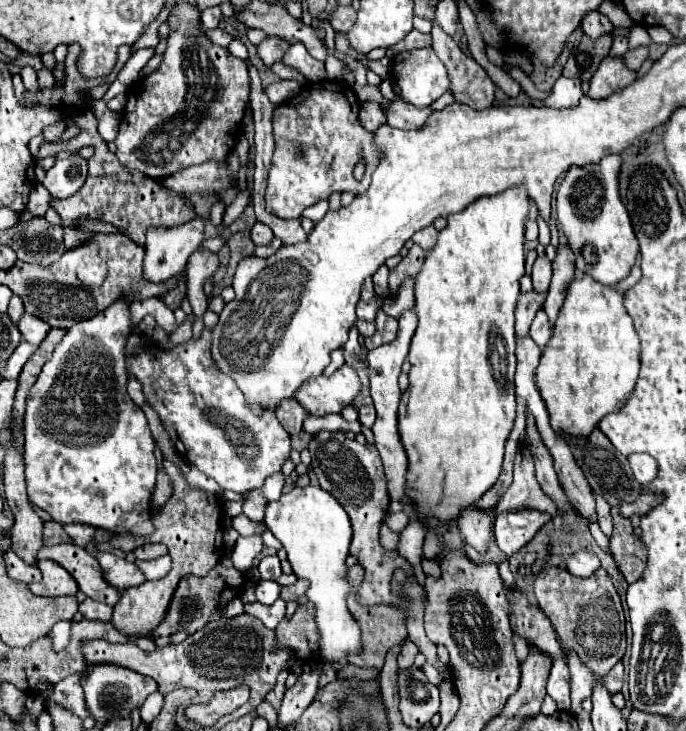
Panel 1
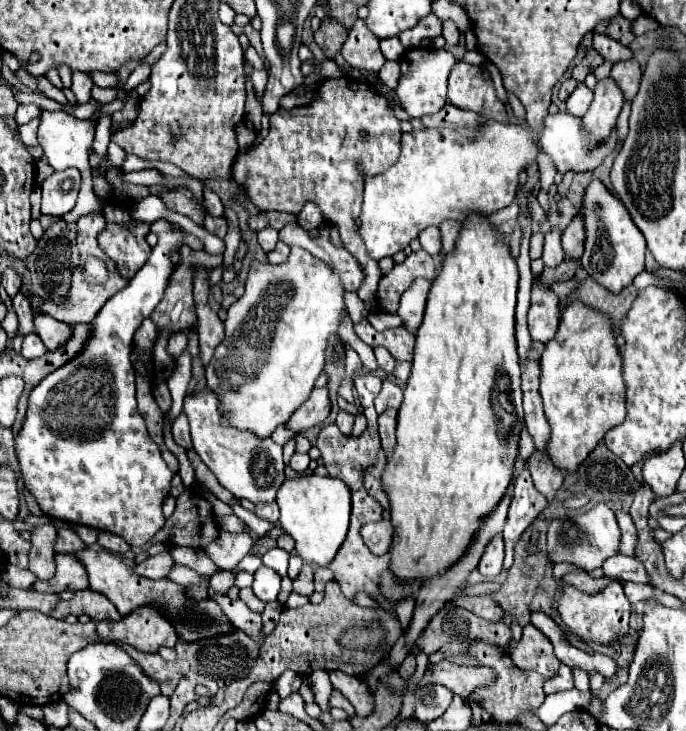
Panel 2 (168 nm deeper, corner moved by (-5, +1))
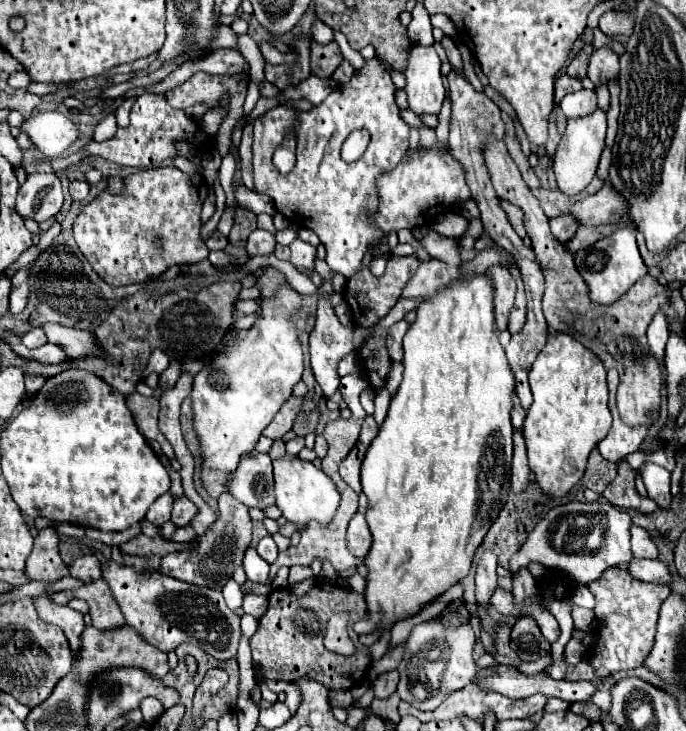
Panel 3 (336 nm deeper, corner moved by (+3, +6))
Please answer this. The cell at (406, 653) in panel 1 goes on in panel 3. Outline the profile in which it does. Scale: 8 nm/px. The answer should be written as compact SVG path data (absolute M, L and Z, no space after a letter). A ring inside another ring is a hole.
M389 671L389 673L379 675L379 677L373 681L375 695L377 695L377 697L381 697L381 699L387 699L389 695L393 695L393 693L395 693L397 683L399 683L399 671Z

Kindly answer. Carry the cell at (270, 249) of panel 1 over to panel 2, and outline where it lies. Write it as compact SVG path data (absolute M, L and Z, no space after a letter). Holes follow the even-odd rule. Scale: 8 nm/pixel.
M279 242L277 248L273 252L269 252L267 256L269 256L269 262L271 264L283 264L289 258L289 246L283 244L283 242Z

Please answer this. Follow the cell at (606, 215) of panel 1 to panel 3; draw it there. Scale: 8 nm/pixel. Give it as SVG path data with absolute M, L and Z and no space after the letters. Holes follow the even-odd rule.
M621 227L609 237L599 239L597 243L589 245L587 249L581 249L575 253L575 265L583 279L589 285L591 299L601 305L611 305L615 299L619 299L639 277L647 275L647 267L639 255L637 243L635 243L635 231L629 227Z

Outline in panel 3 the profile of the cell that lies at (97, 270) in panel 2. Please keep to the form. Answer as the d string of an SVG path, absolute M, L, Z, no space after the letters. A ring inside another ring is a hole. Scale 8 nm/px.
M71 181L71 185L69 185L69 193L71 193L73 201L79 203L79 201L83 201L83 199L89 195L89 185L83 183L83 181Z

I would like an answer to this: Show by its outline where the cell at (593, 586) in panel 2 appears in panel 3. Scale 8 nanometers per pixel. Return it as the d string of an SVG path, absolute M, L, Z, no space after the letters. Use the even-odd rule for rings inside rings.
M609 567L595 583L587 583L587 587L597 599L593 613L597 621L601 621L601 629L595 629L599 643L589 651L589 663L595 673L599 677L609 677L615 671L639 667L655 643L657 617L661 603L669 597L669 587L637 581L621 567Z

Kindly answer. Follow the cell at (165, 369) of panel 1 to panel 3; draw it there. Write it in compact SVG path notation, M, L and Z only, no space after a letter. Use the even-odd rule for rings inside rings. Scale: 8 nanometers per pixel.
M251 451L239 461L239 467L227 479L227 491L247 507L265 509L275 505L271 457Z

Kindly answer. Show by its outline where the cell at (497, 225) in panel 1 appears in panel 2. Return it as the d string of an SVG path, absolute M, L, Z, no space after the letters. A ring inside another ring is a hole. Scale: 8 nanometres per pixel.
M471 214L459 234L457 246L453 254L447 254L437 278L433 280L423 324L417 330L417 342L415 342L415 356L411 366L411 376L405 386L405 398L397 414L397 444L393 448L393 460L385 464L385 470L381 474L383 490L389 498L389 512L391 512L391 526L393 526L393 542L389 548L391 564L389 570L393 572L395 580L401 584L409 584L413 580L429 582L433 576L445 574L455 562L459 562L469 544L475 540L477 530L481 528L481 522L499 506L503 500L513 474L515 474L515 462L519 456L519 432L523 430L523 392L521 392L521 366L517 356L517 344L515 344L515 302L517 302L517 268L515 260L509 254L509 246L505 240L495 240L495 228L487 222L485 216Z

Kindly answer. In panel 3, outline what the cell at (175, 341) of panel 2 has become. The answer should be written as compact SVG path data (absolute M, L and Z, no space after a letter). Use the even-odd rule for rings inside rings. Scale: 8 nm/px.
M153 349L151 359L149 359L149 365L147 365L145 373L143 373L143 379L145 379L151 371L157 371L157 373L165 371L167 365L169 365L169 355L167 355L163 349Z

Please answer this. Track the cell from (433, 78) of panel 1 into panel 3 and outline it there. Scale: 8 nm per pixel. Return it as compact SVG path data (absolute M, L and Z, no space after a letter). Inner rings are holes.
M415 45L409 53L407 67L403 71L407 85L407 103L409 109L417 115L421 113L439 113L443 99L445 99L445 87L441 77L441 61L435 53L435 47L421 47Z

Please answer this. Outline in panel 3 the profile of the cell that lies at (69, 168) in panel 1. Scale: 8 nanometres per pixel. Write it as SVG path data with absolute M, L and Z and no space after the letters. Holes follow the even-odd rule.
M29 173L17 195L17 213L37 223L53 219L63 205L61 179L55 173Z

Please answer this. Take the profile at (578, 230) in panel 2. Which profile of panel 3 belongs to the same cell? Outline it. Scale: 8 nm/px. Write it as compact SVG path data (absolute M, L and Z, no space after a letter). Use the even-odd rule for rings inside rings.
M605 183L605 187L595 195L577 201L569 213L573 219L579 219L579 225L599 227L599 225L615 225L625 215L625 211L627 207L623 197L609 183Z

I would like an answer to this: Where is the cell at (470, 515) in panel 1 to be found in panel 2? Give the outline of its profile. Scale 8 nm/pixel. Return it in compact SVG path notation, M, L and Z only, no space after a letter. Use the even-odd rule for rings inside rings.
M497 534L483 552L483 558L479 562L479 572L485 578L491 578L491 576L499 576L501 570L503 570L503 538Z

